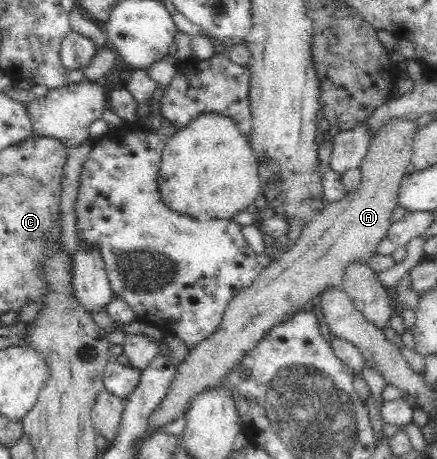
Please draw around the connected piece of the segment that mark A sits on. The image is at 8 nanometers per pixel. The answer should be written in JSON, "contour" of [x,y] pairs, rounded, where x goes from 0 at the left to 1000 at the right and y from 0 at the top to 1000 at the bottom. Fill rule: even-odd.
{"contour":[[[895,257],[858,288],[840,338],[819,366],[826,370],[822,410],[796,418],[780,438],[746,440],[744,451],[696,490],[675,532],[602,584],[579,619],[551,632],[522,660],[487,730],[435,760],[405,797],[378,865],[341,908],[332,952],[410,908],[421,911],[446,861],[492,847],[625,710],[703,658],[723,654],[748,625],[783,625],[785,599],[799,573],[842,573],[892,497],[892,475],[913,447],[913,407],[943,342],[954,283],[950,261]]]}

